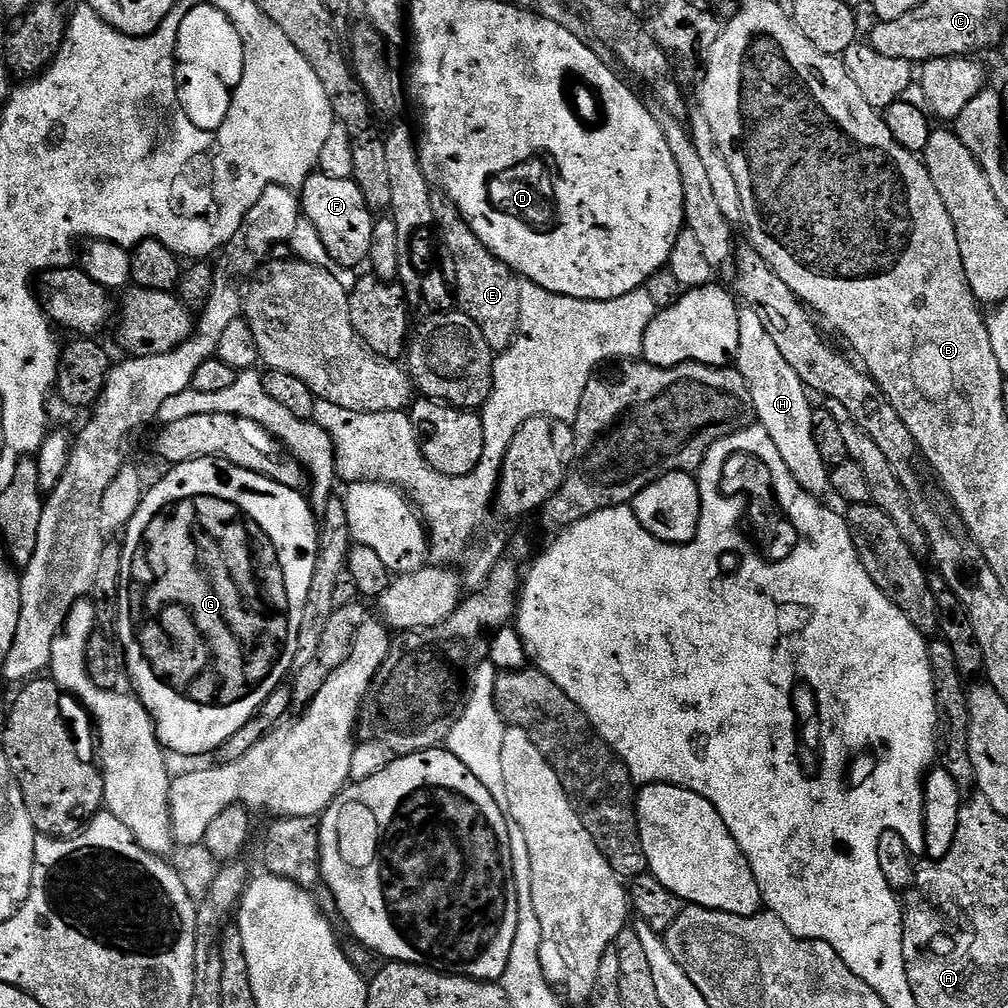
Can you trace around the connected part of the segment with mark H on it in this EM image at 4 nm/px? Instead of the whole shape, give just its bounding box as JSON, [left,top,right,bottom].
[734,306,830,498]

